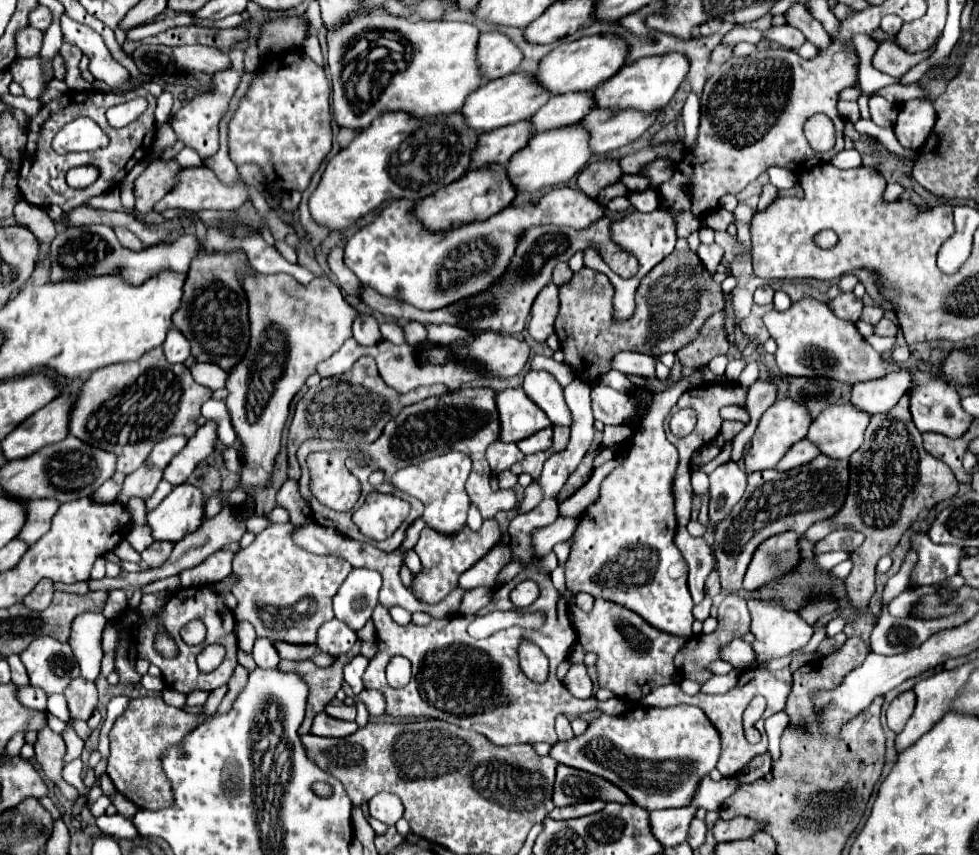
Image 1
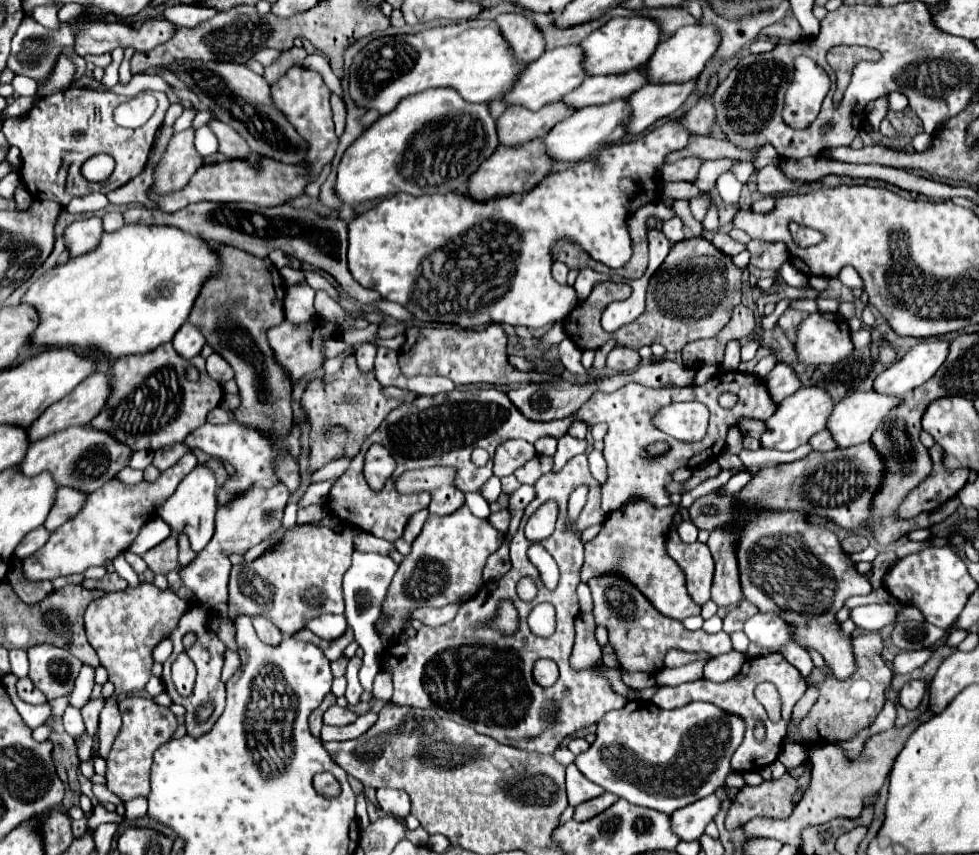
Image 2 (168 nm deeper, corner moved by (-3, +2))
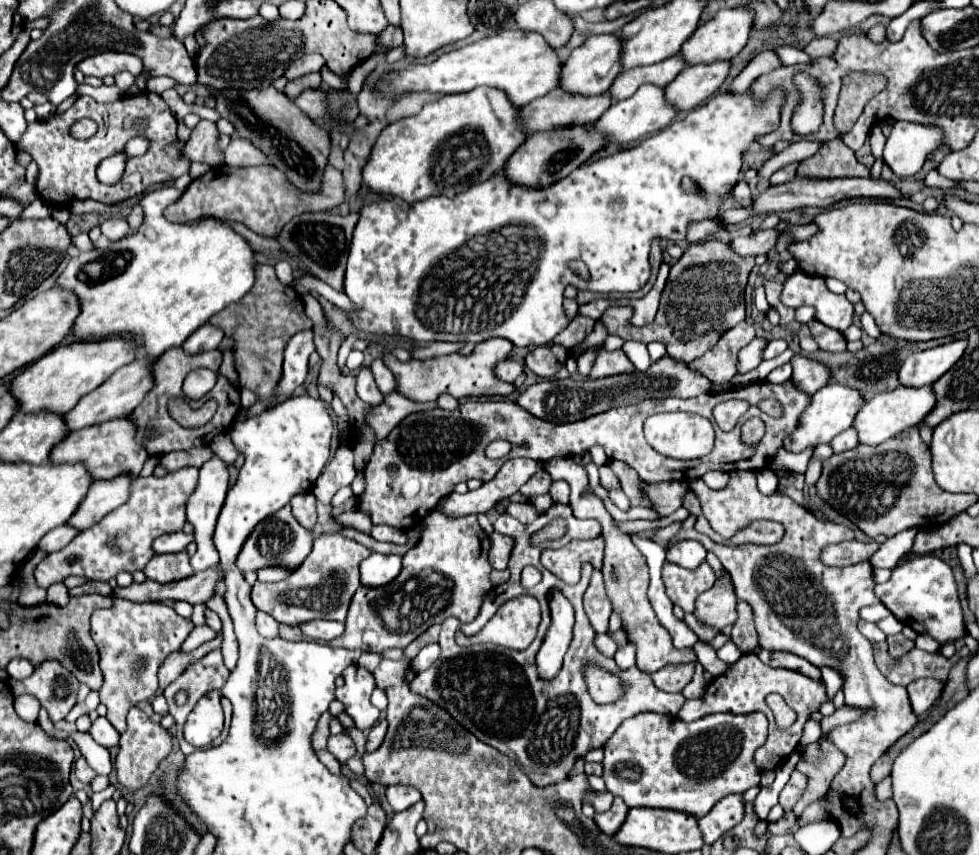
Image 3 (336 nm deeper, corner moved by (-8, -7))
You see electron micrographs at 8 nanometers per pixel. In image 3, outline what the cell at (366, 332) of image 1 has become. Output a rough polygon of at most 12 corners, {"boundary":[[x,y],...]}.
{"boundary":[[368,366],[358,372],[356,392],[372,406],[378,406],[380,394],[374,374]]}

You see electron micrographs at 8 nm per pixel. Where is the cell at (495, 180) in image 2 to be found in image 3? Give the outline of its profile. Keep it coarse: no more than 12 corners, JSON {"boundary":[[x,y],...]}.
{"boundary":[[588,126],[536,132],[508,158],[516,186],[552,186],[600,142]]}

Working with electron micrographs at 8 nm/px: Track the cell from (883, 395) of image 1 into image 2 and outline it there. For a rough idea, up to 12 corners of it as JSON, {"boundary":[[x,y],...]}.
{"boundary":[[925,339],[875,379],[879,393],[903,397],[929,381],[949,341]]}

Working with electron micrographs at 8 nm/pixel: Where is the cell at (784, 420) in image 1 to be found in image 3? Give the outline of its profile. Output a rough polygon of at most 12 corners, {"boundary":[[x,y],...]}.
{"boundary":[[826,384],[784,438],[788,452],[828,444],[852,426],[862,398]]}

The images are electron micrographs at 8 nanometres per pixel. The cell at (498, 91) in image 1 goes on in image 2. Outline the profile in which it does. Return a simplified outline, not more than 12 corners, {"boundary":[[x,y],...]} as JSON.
{"boundary":[[581,45],[527,65],[505,103],[539,111],[587,77]]}

